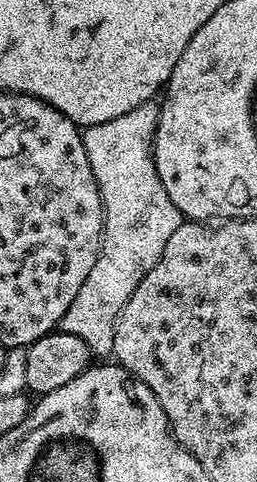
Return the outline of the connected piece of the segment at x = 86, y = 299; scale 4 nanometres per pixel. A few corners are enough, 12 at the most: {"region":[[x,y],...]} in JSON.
{"region":[[146,101],[82,133],[102,250],[58,329],[113,354],[124,303],[184,220]]}

